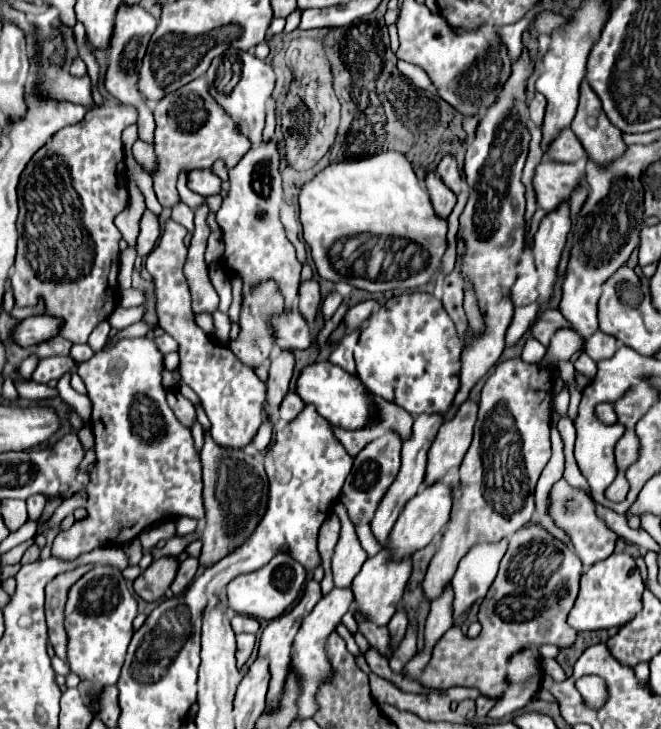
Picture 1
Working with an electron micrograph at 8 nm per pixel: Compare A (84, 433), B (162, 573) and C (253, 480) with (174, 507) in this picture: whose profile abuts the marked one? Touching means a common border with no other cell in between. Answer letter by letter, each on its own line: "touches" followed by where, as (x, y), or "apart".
A: touches (92, 433)
B: apart
C: touches (202, 486)

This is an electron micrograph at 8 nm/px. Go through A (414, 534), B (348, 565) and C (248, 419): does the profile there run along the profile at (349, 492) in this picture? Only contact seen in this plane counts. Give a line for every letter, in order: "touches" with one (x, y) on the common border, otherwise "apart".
A: apart
B: touches (346, 511)
C: apart

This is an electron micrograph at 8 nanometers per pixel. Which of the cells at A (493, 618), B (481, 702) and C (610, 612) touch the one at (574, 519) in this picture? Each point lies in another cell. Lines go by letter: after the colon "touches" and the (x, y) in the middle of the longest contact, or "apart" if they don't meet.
A: touches (576, 554)
B: apart
C: touches (601, 559)

